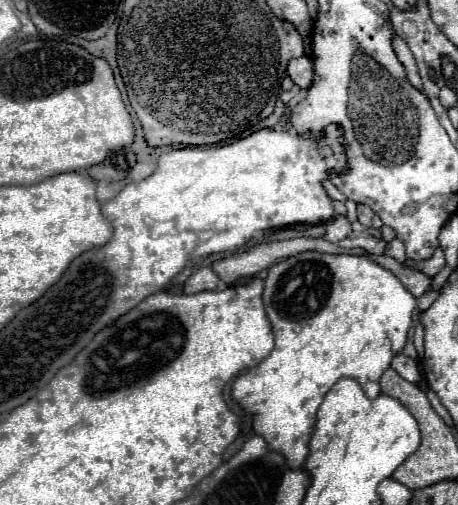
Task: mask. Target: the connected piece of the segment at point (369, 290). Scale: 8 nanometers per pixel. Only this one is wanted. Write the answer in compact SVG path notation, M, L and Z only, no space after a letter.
M304 251L270 267L264 287L264 303L268 319L274 327L276 345L258 367L246 371L234 381L232 397L244 411L252 413L254 431L268 441L270 449L280 451L288 465L298 469L310 453L308 445L316 423L316 411L338 379L356 379L370 399L380 395L380 377L386 369L390 369L392 357L402 353L418 301L392 271L378 265L368 253L330 255Z

